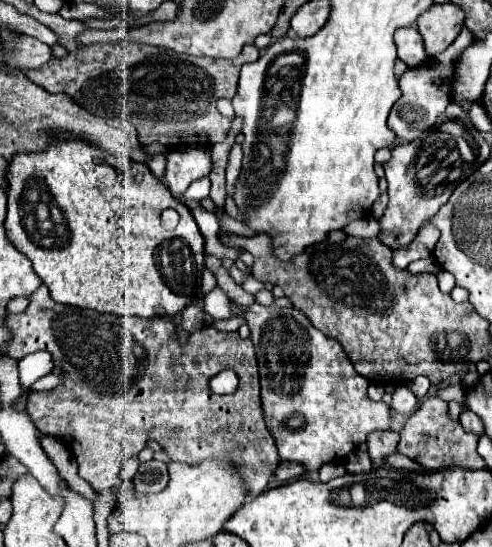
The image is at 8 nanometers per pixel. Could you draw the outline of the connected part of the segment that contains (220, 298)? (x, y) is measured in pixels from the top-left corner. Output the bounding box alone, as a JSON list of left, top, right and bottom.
[203,288,231,320]

